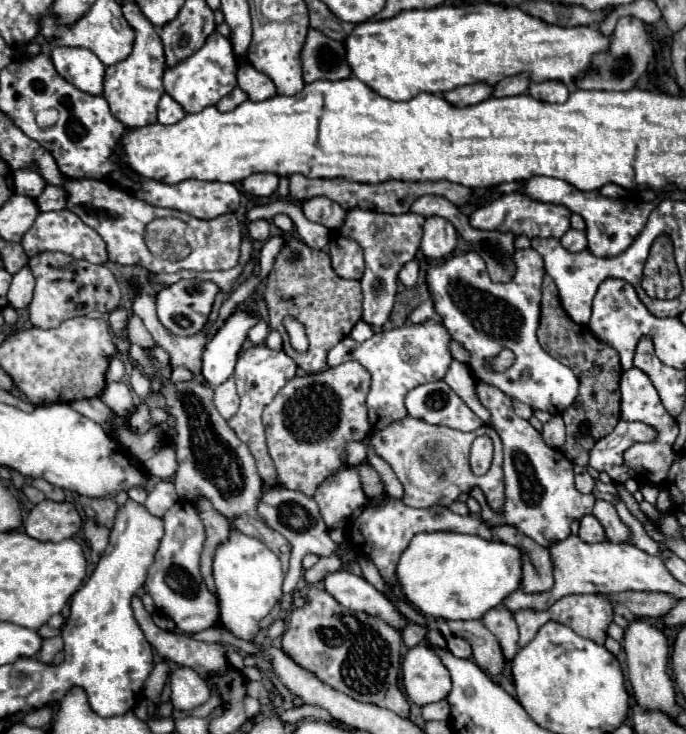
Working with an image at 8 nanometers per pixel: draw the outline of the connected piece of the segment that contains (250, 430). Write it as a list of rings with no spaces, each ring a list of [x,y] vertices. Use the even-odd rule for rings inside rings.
[[[250,346],[244,350],[236,362],[236,372],[234,380],[238,386],[238,396],[240,396],[240,410],[234,418],[228,420],[230,428],[238,434],[238,438],[250,448],[250,454],[256,460],[256,468],[260,478],[264,480],[264,486],[276,486],[278,476],[274,462],[268,454],[268,448],[264,446],[264,424],[262,424],[262,410],[266,404],[272,402],[272,398],[278,394],[282,386],[286,386],[288,380],[296,376],[296,362],[284,352],[284,350],[270,350],[268,346]]]

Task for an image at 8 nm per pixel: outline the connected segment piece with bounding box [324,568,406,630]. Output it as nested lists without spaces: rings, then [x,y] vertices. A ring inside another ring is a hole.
[[[346,568],[326,574],[324,586],[326,586],[328,594],[332,594],[342,606],[346,606],[350,610],[360,610],[360,612],[378,616],[398,630],[402,630],[406,626],[404,616],[400,612],[396,612],[396,608],[384,594],[380,594],[362,576],[356,576]]]

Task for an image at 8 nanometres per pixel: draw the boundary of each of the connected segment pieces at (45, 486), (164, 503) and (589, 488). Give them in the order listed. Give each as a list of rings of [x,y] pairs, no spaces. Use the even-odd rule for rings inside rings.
[[[36,478],[36,480],[32,480],[32,486],[34,486],[34,488],[38,488],[38,490],[42,490],[42,492],[46,494],[46,498],[48,498],[48,500],[62,502],[62,500],[66,498],[66,494],[64,494],[64,490],[62,490],[62,488],[58,488],[58,486],[52,486],[52,484],[48,484],[46,480],[40,480],[40,478]]]
[[[162,480],[162,482],[158,482],[158,484],[150,490],[150,494],[148,494],[144,506],[146,506],[146,510],[148,510],[152,516],[162,518],[162,514],[164,514],[170,506],[174,506],[174,502],[178,502],[178,494],[176,494],[174,484],[172,484],[170,480]]]
[[[574,466],[574,476],[576,476],[576,488],[582,494],[594,492],[594,478],[588,474],[588,470],[584,466]]]

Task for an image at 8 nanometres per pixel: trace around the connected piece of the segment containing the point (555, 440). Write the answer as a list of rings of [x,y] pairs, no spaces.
[[[560,414],[552,422],[544,424],[542,438],[544,438],[544,442],[550,448],[562,448],[562,442],[564,442],[564,422],[562,422]]]

